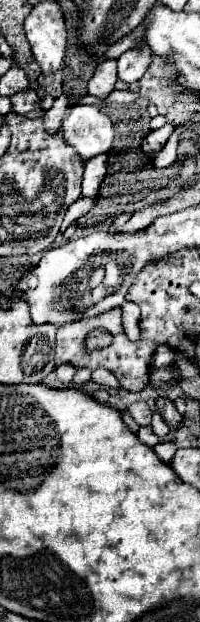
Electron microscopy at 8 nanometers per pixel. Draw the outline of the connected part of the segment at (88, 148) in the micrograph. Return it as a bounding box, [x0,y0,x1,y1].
[64,104,114,160]

